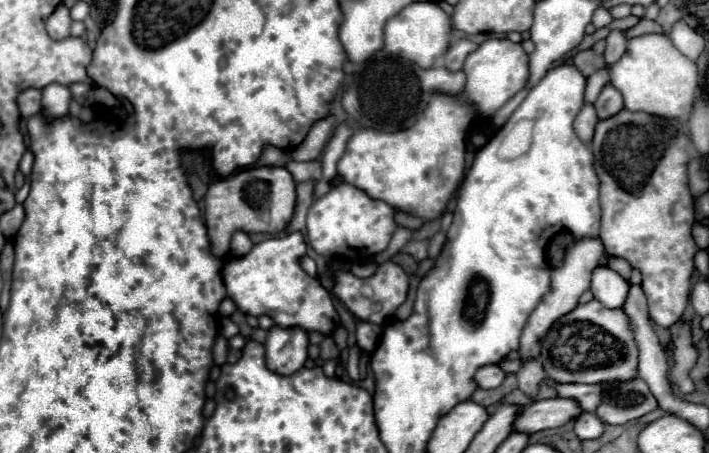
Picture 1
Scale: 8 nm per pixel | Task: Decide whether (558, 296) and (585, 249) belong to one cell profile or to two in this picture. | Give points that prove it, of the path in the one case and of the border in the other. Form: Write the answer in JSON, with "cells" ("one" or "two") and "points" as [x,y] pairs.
{"cells":"one","points":[[569,272]]}

